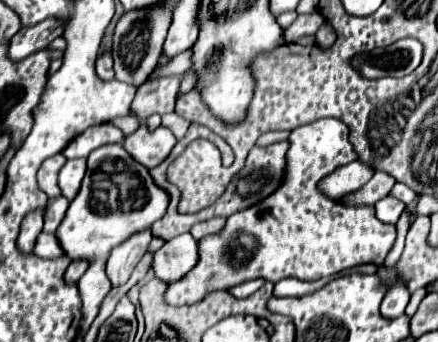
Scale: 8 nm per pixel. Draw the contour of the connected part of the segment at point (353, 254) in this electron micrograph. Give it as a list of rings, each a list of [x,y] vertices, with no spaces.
[[[318,119],[294,129],[290,133],[290,151],[286,153],[286,161],[288,161],[286,179],[282,187],[262,203],[230,215],[222,233],[204,237],[198,243],[200,247],[198,267],[194,267],[194,271],[190,271],[186,279],[180,279],[178,283],[168,283],[166,301],[174,305],[190,305],[204,299],[210,291],[228,289],[252,279],[264,279],[276,283],[286,277],[296,277],[302,281],[314,281],[364,263],[382,265],[396,241],[396,227],[378,221],[372,205],[362,205],[362,207],[348,205],[344,199],[336,201],[326,197],[318,187],[318,181],[334,173],[334,169],[348,165],[356,159],[358,155],[354,153],[348,141],[348,127],[340,119]]]

